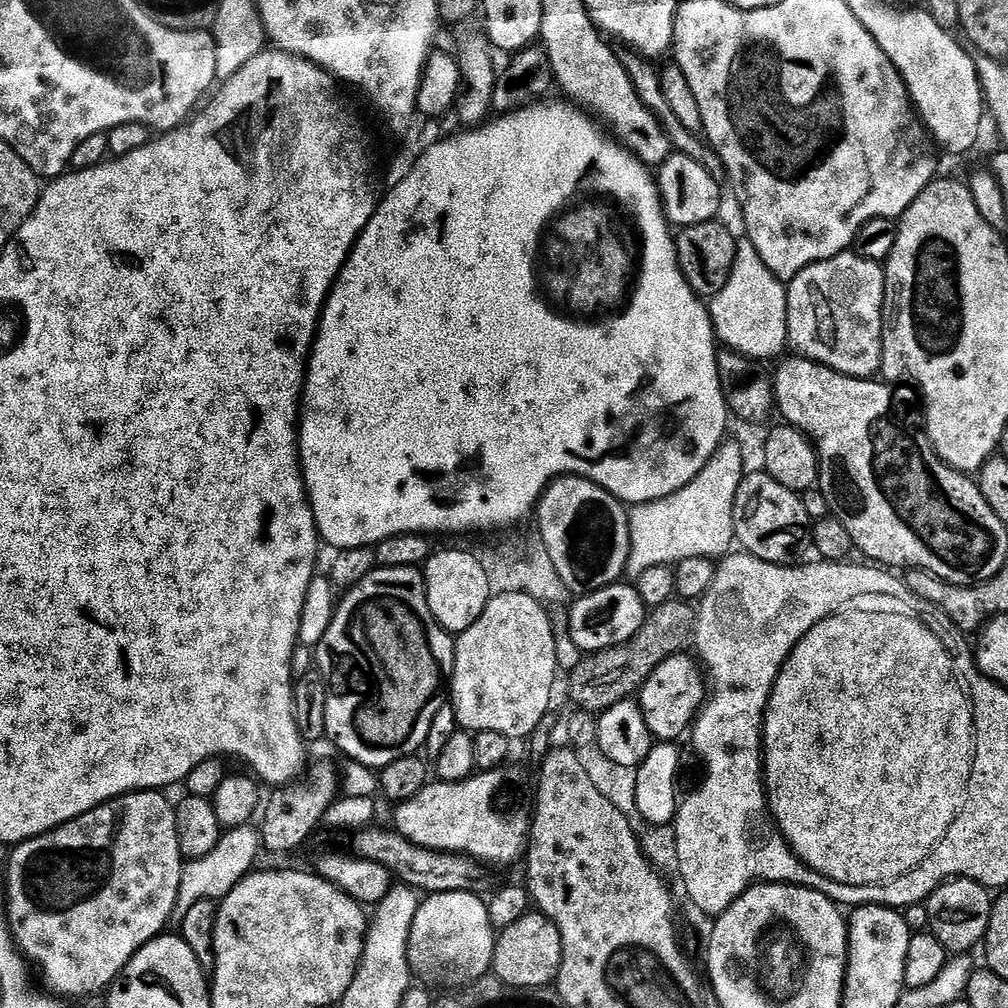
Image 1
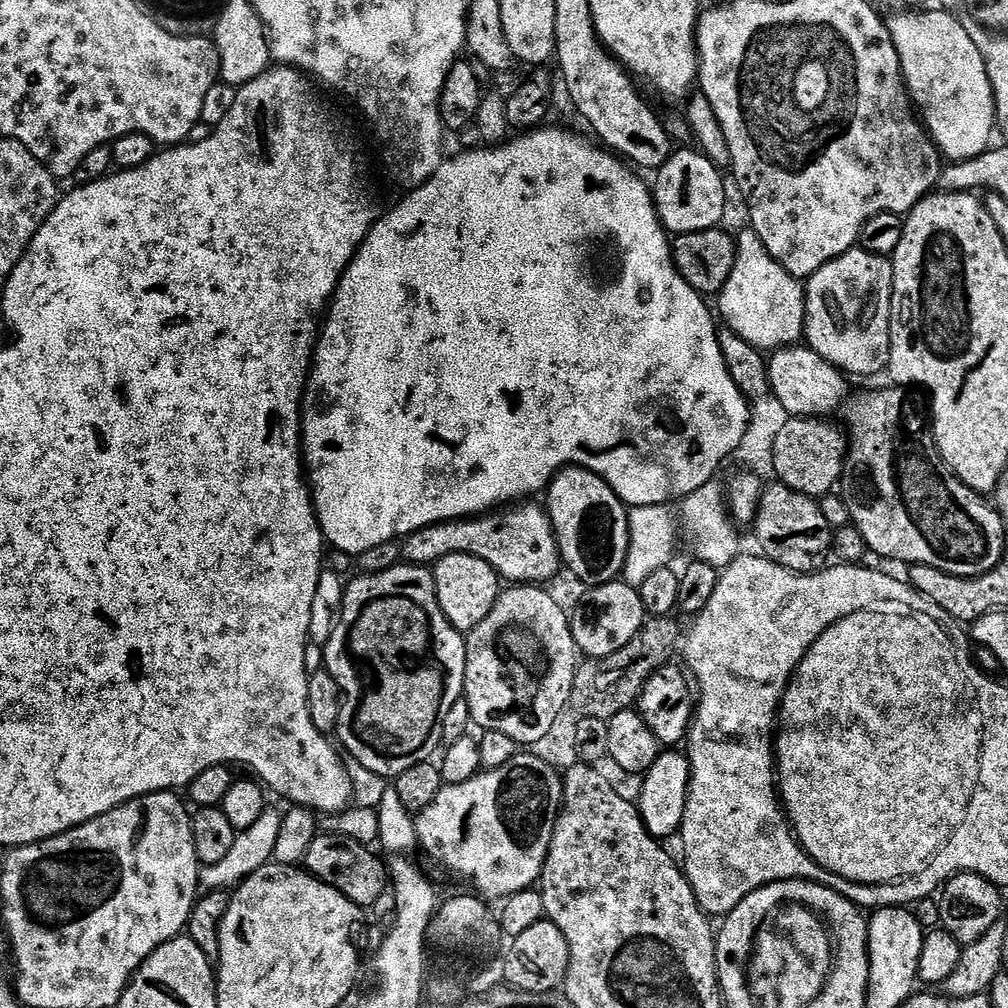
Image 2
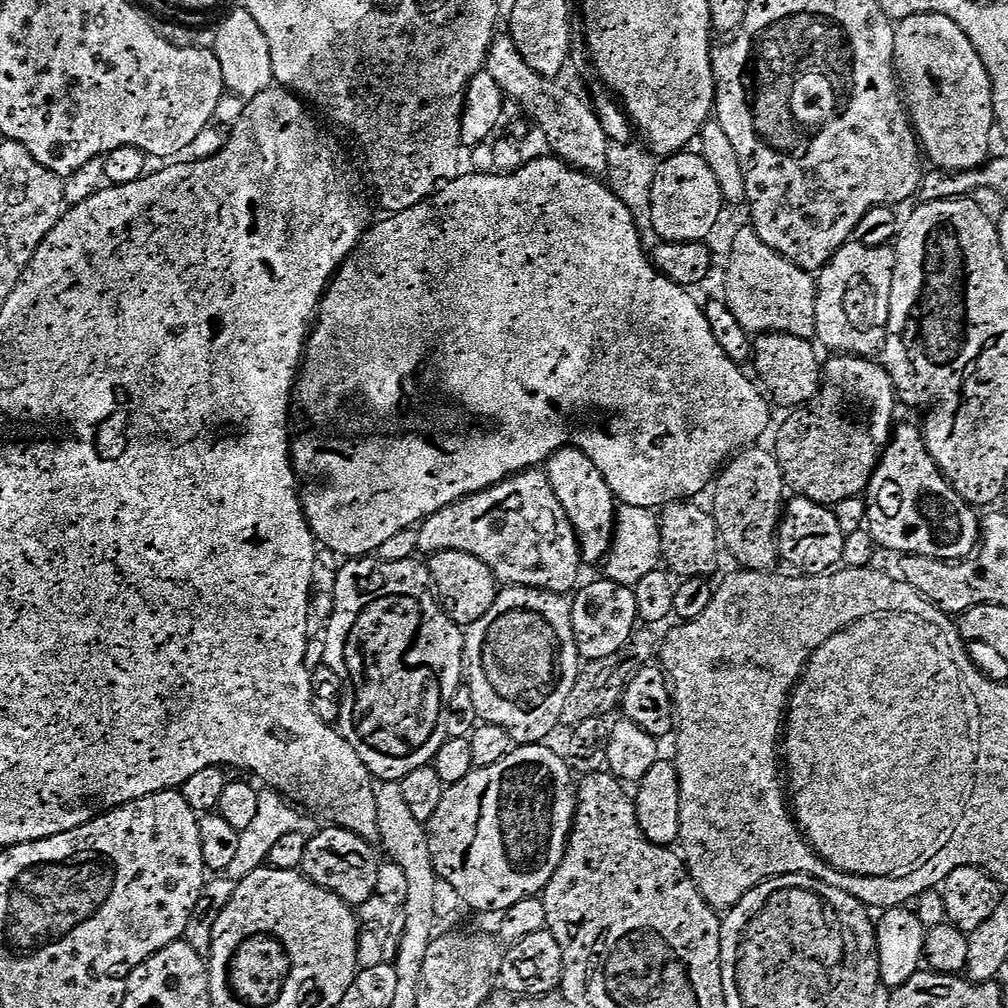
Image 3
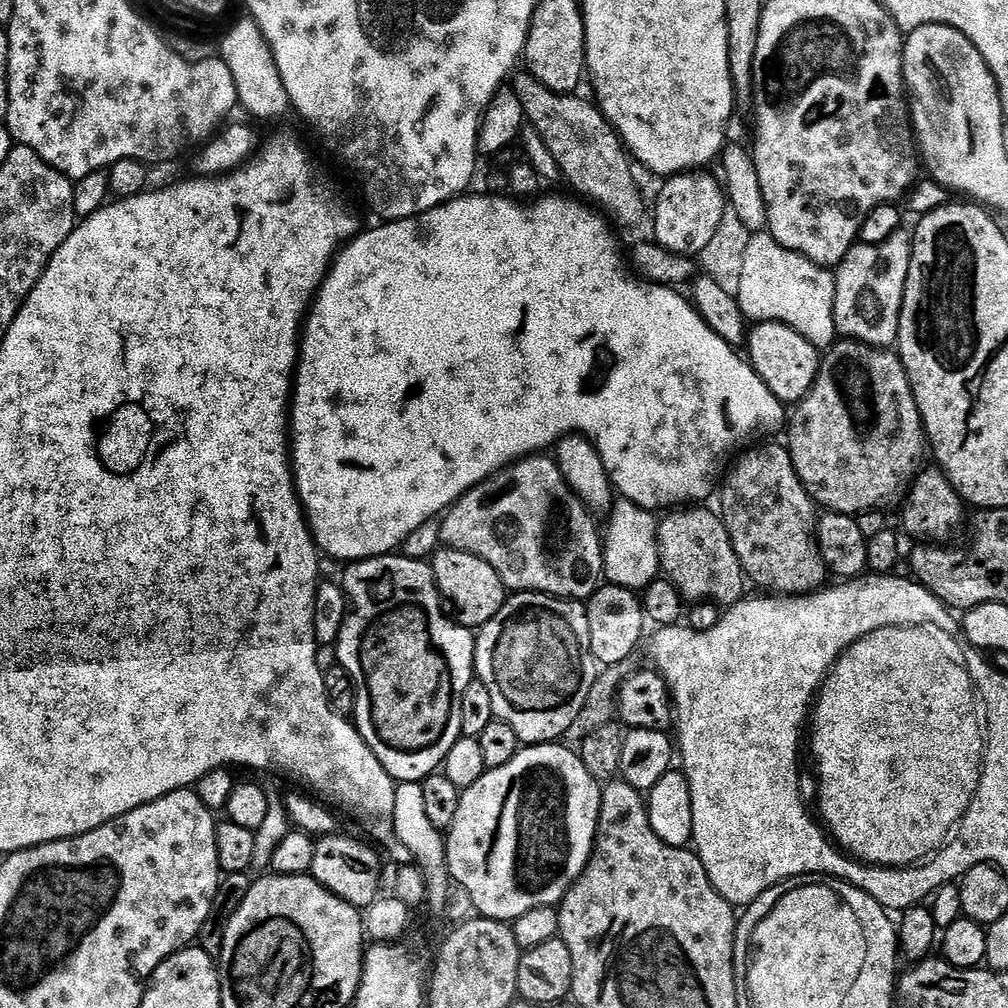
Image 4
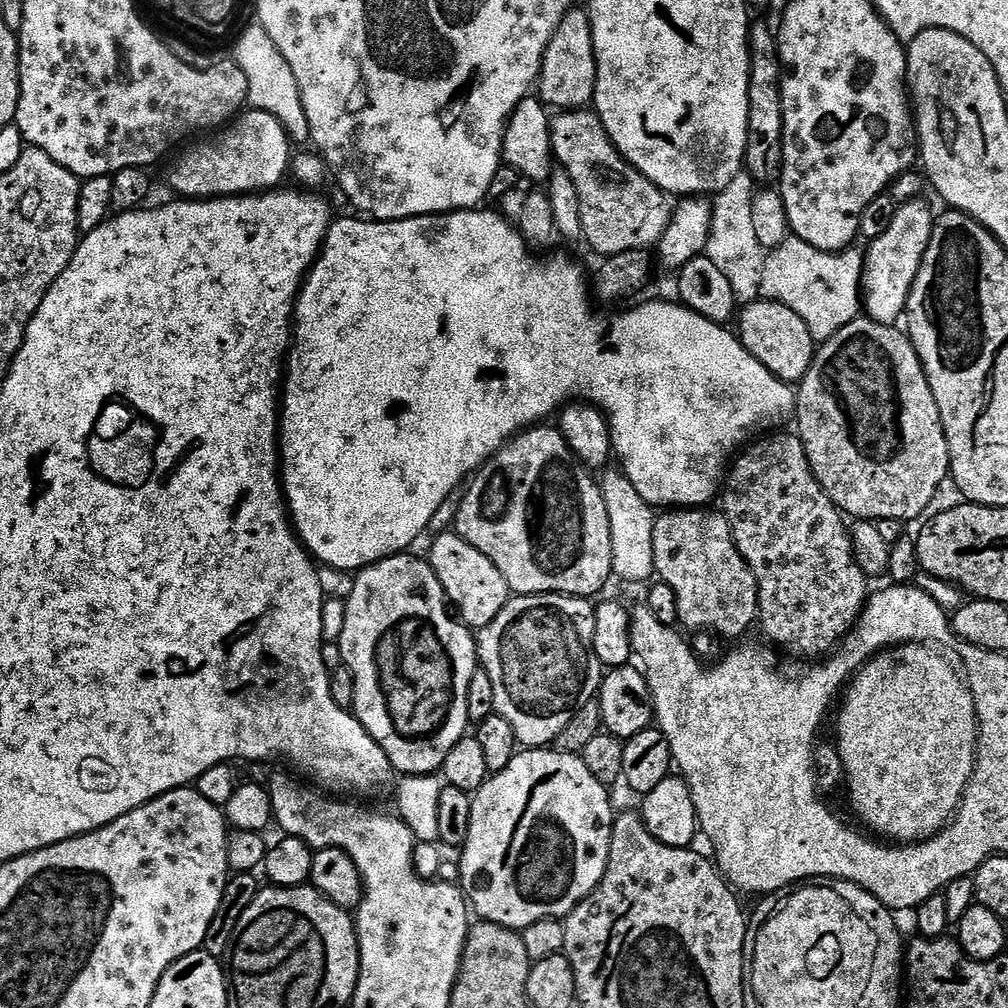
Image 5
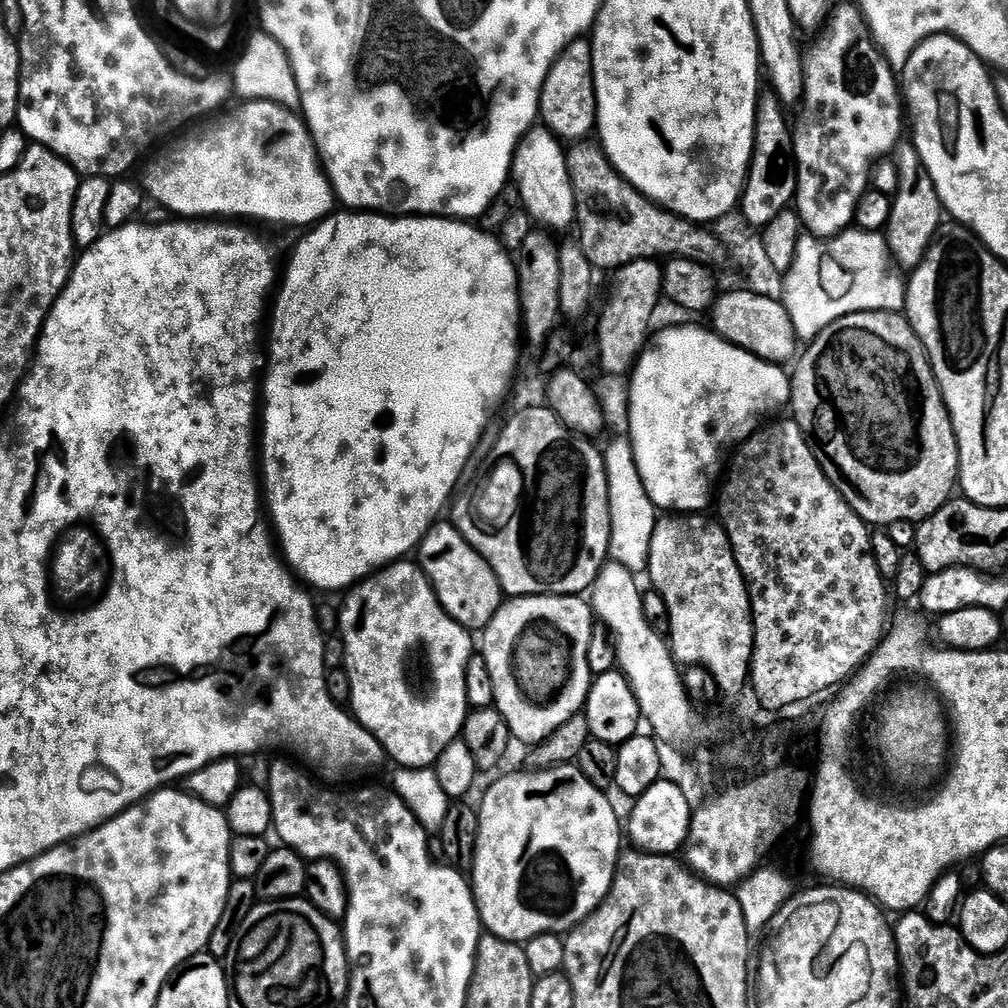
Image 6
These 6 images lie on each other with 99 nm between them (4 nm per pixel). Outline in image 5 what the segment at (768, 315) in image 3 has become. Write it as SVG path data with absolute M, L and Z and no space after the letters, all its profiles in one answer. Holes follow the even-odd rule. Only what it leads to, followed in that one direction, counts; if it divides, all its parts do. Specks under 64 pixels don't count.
M789 235L763 257L760 289L763 299L790 306L810 330L813 340L829 340L862 312L864 257L858 251L823 252Z

